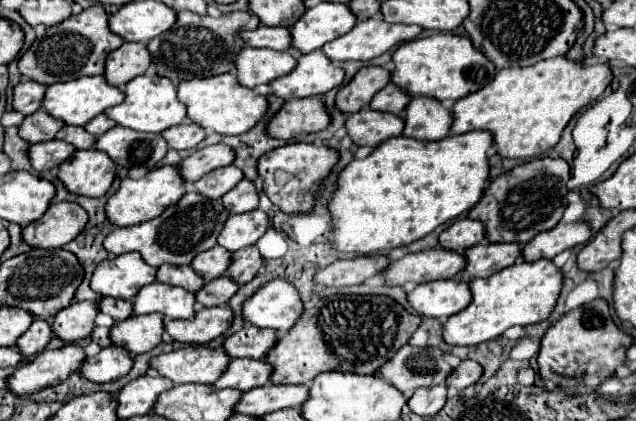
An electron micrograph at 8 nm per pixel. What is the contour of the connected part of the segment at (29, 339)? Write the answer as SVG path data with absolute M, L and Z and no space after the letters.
M35 319L31 323L31 327L23 333L23 337L19 337L17 345L25 357L33 357L33 355L41 353L51 339L53 339L51 325L43 319Z

